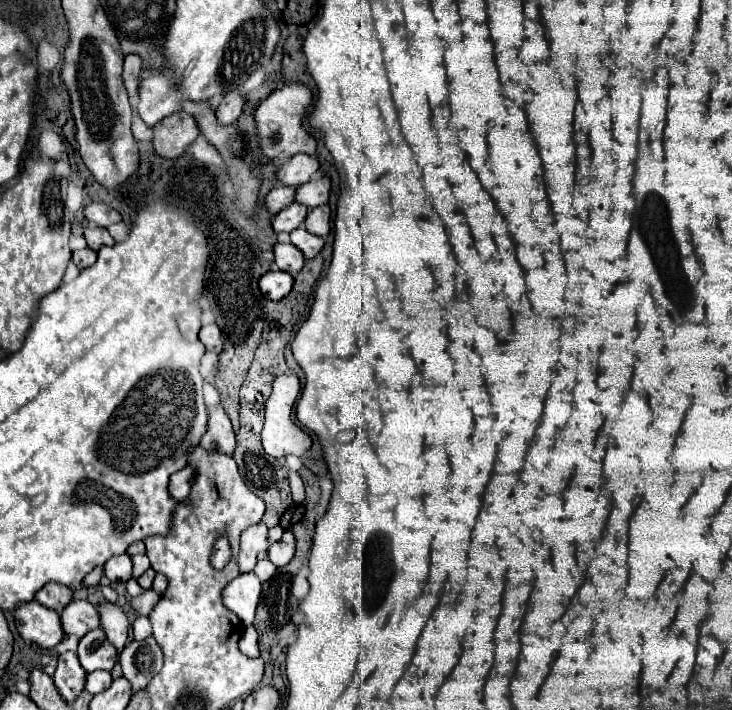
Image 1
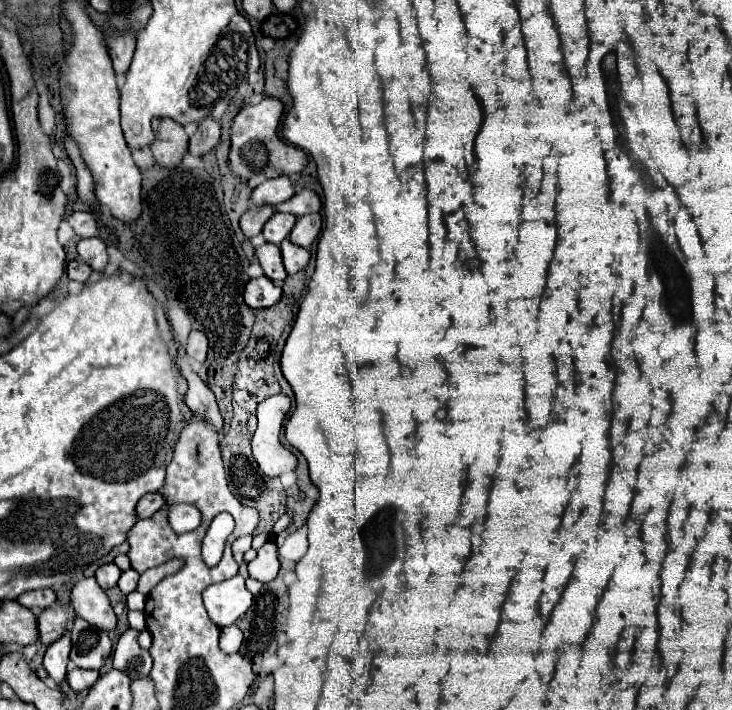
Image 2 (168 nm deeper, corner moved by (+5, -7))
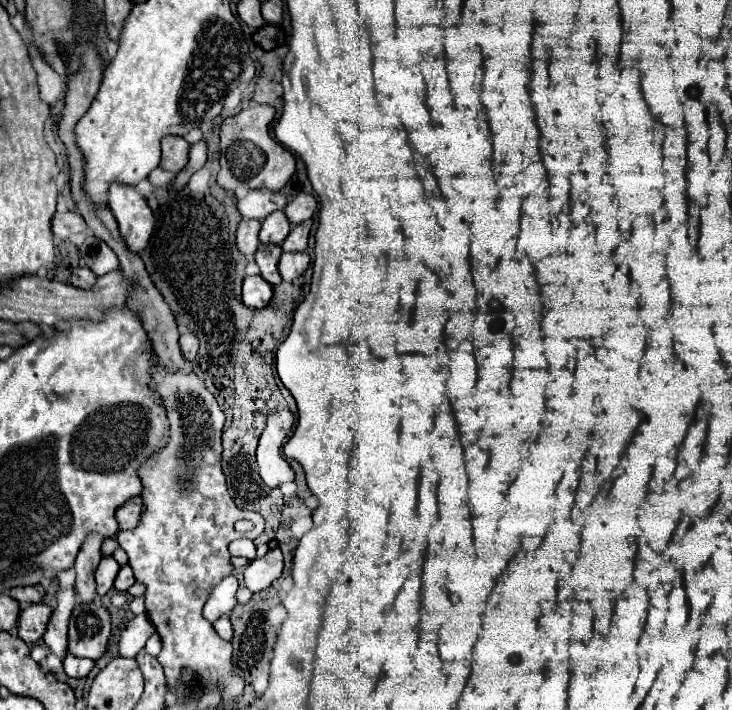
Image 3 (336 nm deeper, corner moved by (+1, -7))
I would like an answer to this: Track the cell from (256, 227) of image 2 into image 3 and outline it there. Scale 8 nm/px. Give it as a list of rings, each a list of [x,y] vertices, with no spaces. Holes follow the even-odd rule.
[[[244,219],[240,221],[238,225],[238,231],[236,231],[236,247],[238,251],[248,259],[252,261],[254,259],[254,253],[260,245],[258,241],[258,231],[260,231],[260,223],[252,221],[252,219]]]

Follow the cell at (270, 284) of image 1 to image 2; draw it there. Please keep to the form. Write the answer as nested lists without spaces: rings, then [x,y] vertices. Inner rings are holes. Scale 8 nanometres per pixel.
[[[268,277],[250,279],[250,283],[244,289],[244,299],[252,309],[264,309],[278,303],[282,297],[282,289],[270,281]]]

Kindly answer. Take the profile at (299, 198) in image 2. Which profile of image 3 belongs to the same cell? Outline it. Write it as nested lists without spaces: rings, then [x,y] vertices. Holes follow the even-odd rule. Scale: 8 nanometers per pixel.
[[[298,193],[296,197],[292,197],[284,209],[288,221],[292,225],[298,225],[302,221],[308,221],[314,217],[316,213],[316,199],[310,193]]]

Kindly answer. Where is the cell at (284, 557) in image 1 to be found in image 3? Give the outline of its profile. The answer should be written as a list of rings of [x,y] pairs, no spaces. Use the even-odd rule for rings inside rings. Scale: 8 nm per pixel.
[[[278,547],[270,549],[264,557],[254,559],[244,569],[244,585],[258,593],[262,589],[268,589],[274,579],[278,579],[282,573],[282,551]]]

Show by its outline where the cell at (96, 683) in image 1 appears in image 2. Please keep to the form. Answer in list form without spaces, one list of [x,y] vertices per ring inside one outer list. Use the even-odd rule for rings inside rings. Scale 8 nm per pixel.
[[[70,669],[68,671],[68,685],[72,687],[74,693],[82,693],[82,691],[88,691],[92,687],[92,683],[96,683],[100,677],[98,671],[84,671],[84,669]]]

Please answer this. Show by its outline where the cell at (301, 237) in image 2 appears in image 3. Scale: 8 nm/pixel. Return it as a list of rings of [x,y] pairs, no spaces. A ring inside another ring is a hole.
[[[304,221],[304,223],[292,227],[290,235],[288,235],[288,237],[284,239],[284,243],[282,243],[282,249],[284,249],[284,251],[296,251],[296,253],[306,251],[310,227],[312,227],[312,221]]]

